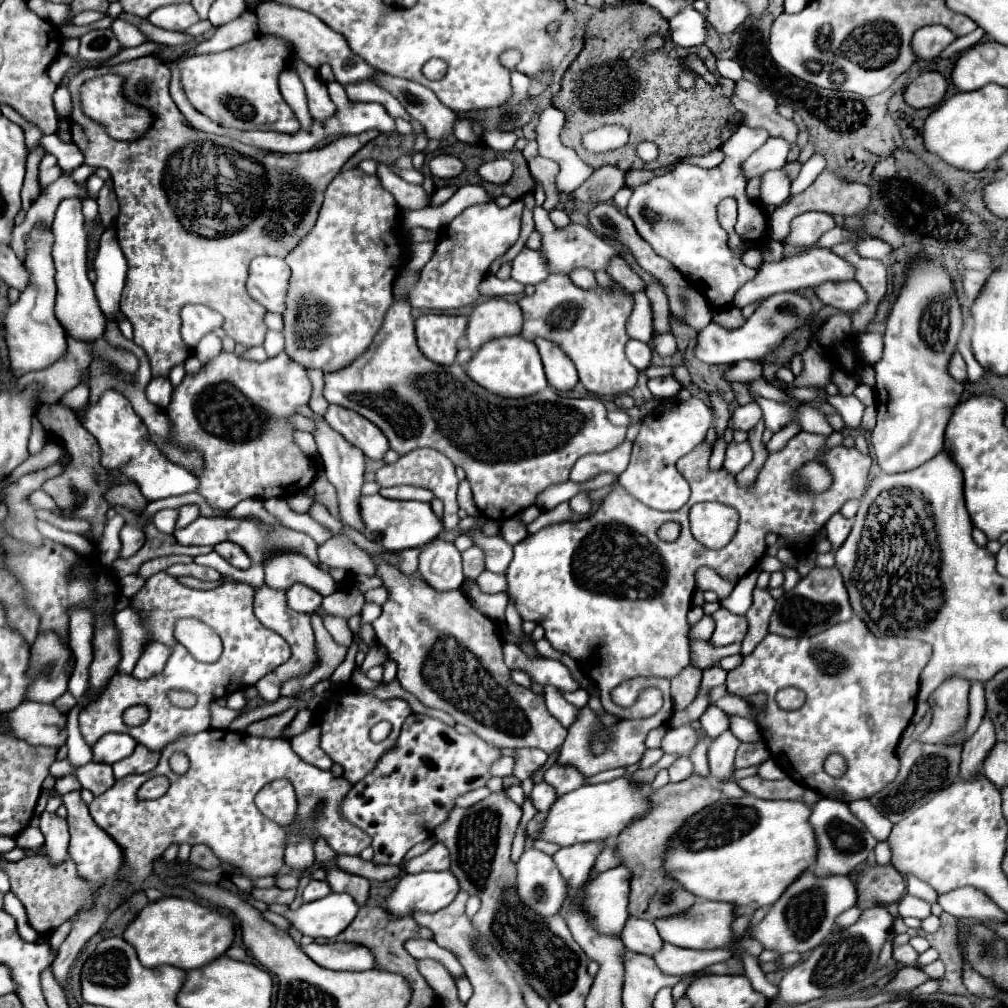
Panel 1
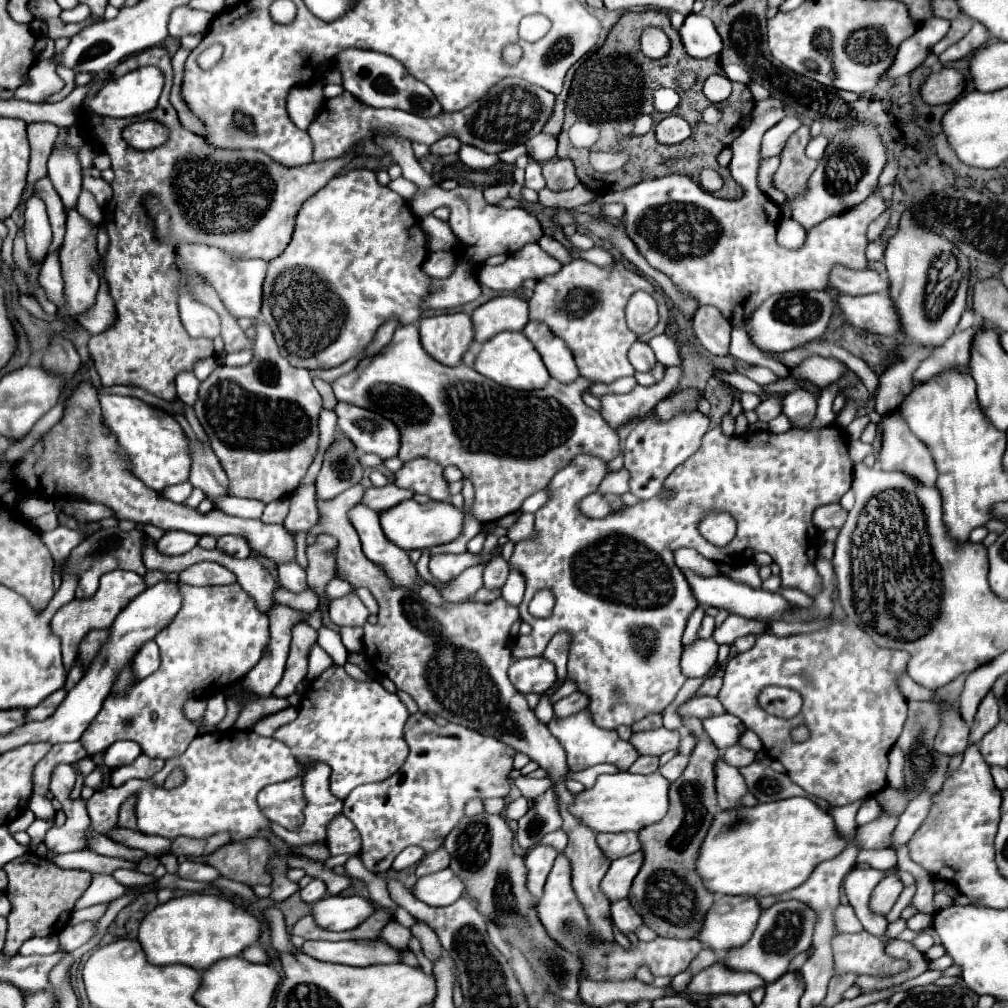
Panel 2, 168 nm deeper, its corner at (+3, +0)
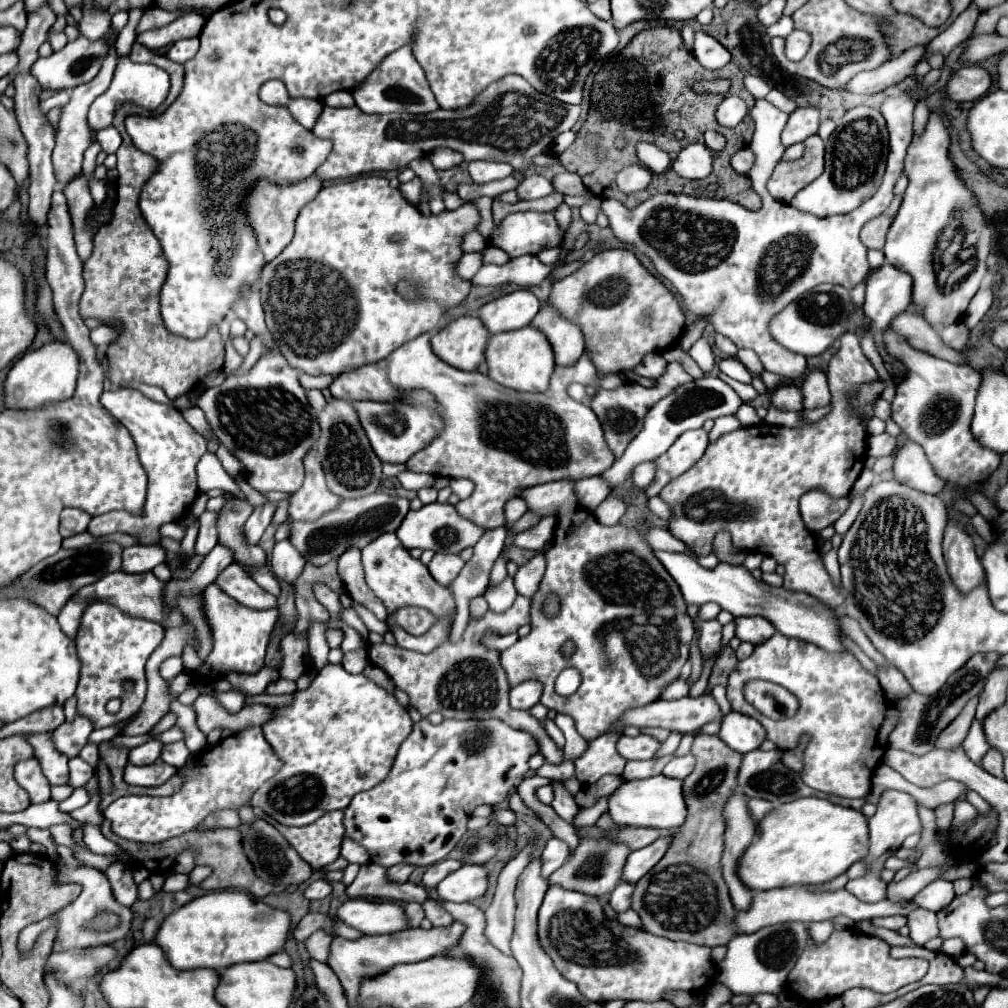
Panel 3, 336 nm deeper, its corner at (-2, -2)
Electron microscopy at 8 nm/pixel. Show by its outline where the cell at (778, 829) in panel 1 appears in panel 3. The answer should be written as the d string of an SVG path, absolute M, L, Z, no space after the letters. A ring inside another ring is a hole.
M799 798L795 802L783 804L779 810L773 810L759 822L761 836L747 848L739 862L739 876L743 884L751 890L767 890L779 886L795 886L795 882L823 884L847 872L847 868L863 860L869 852L869 834L865 832L865 816L859 810L833 804L825 798Z

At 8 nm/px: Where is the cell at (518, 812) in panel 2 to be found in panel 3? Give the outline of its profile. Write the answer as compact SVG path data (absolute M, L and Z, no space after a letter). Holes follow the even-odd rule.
M493 808L493 816L491 816L497 824L503 824L503 826L511 826L515 824L515 814L509 810L509 808Z

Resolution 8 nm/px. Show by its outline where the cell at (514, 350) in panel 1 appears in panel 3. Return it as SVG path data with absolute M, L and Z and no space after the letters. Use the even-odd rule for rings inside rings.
M533 326L493 334L489 338L485 358L487 358L487 366L489 366L489 378L493 378L497 384L503 384L505 388L511 388L517 392L547 390L551 370L555 368L555 354L553 354L549 340L545 338L543 332L535 330Z

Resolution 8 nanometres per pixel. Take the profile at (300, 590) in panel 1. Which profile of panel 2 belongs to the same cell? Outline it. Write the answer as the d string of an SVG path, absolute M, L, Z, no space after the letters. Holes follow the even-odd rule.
M296 562L278 566L278 582L280 582L280 586L284 586L286 590L290 590L294 594L300 594L310 588L306 582L306 572Z

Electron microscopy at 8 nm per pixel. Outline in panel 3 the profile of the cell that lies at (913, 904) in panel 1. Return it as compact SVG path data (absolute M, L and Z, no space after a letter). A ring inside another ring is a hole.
M885 916L885 918L871 918L873 926L881 926L881 928L889 928L889 930L899 930L901 926L907 924L905 916Z

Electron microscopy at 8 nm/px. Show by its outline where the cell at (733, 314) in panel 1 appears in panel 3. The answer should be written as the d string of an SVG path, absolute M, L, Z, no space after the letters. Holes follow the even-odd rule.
M715 334L715 346L717 346L723 354L727 354L727 356L735 356L735 354L737 354L737 346L735 346L729 338L725 338L725 336L721 336L721 334Z

